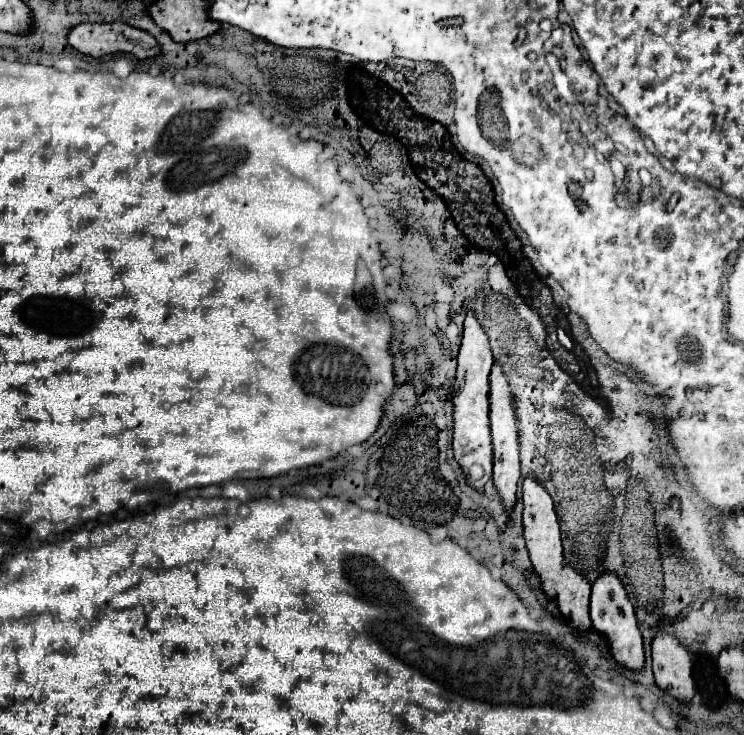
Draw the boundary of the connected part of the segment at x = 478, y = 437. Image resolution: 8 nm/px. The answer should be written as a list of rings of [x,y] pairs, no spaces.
[[[468,314],[464,322],[464,338],[458,352],[458,368],[454,378],[454,438],[452,452],[464,474],[472,464],[480,464],[484,468],[484,478],[470,484],[478,492],[484,492],[484,484],[492,478],[492,438],[490,438],[490,418],[488,418],[488,392],[490,392],[490,370],[492,370],[492,352],[488,344],[488,336],[478,324],[478,320]]]

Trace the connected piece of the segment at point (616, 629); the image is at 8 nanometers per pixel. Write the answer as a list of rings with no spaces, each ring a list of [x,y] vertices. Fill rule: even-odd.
[[[604,574],[592,584],[592,596],[590,596],[590,616],[592,616],[592,628],[606,636],[610,652],[618,664],[622,664],[628,670],[640,672],[644,668],[644,648],[642,648],[642,634],[636,624],[634,606],[628,600],[628,594],[622,586],[622,582],[614,574]]]

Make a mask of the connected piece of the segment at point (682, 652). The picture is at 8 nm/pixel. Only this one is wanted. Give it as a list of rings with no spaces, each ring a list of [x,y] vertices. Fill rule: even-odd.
[[[660,632],[652,642],[652,668],[656,684],[680,702],[690,702],[696,694],[692,680],[692,660],[678,638]]]

